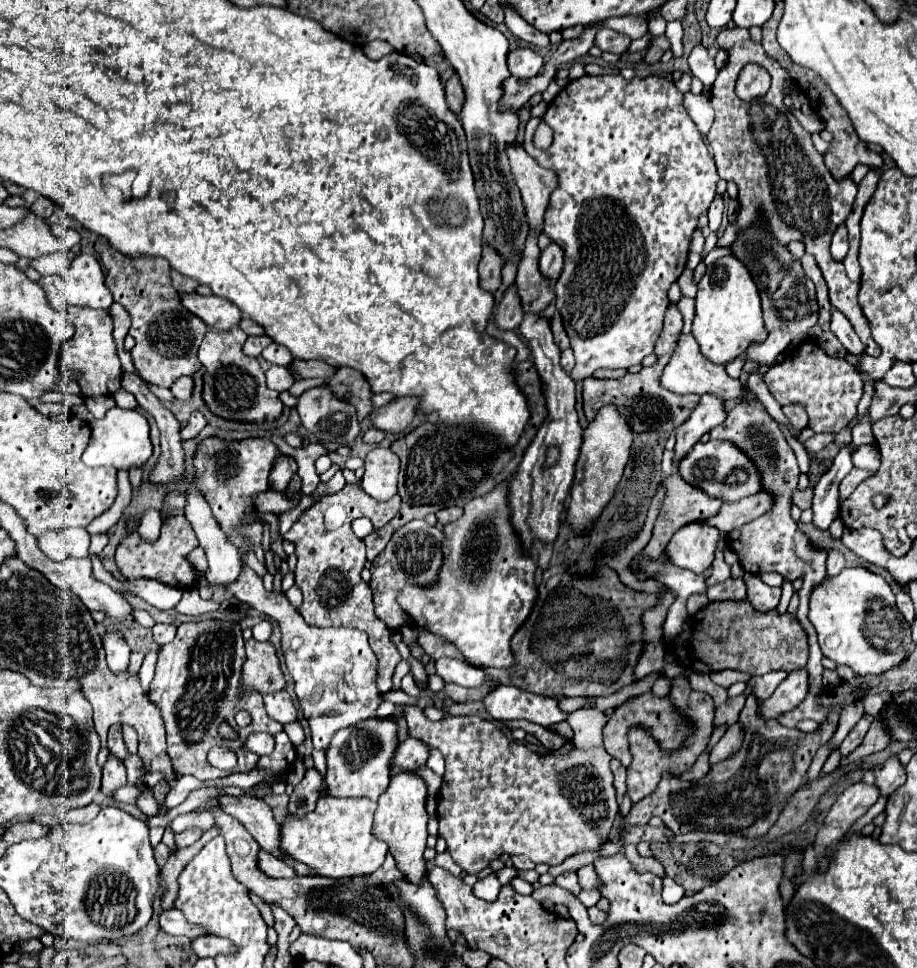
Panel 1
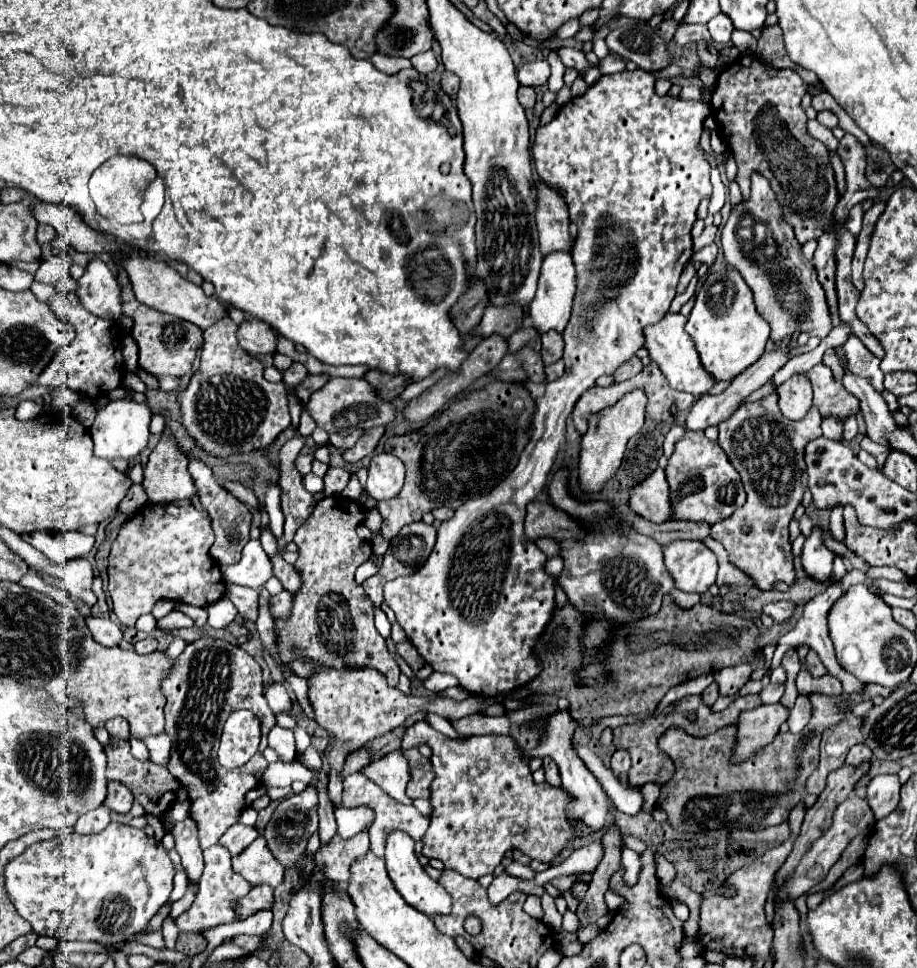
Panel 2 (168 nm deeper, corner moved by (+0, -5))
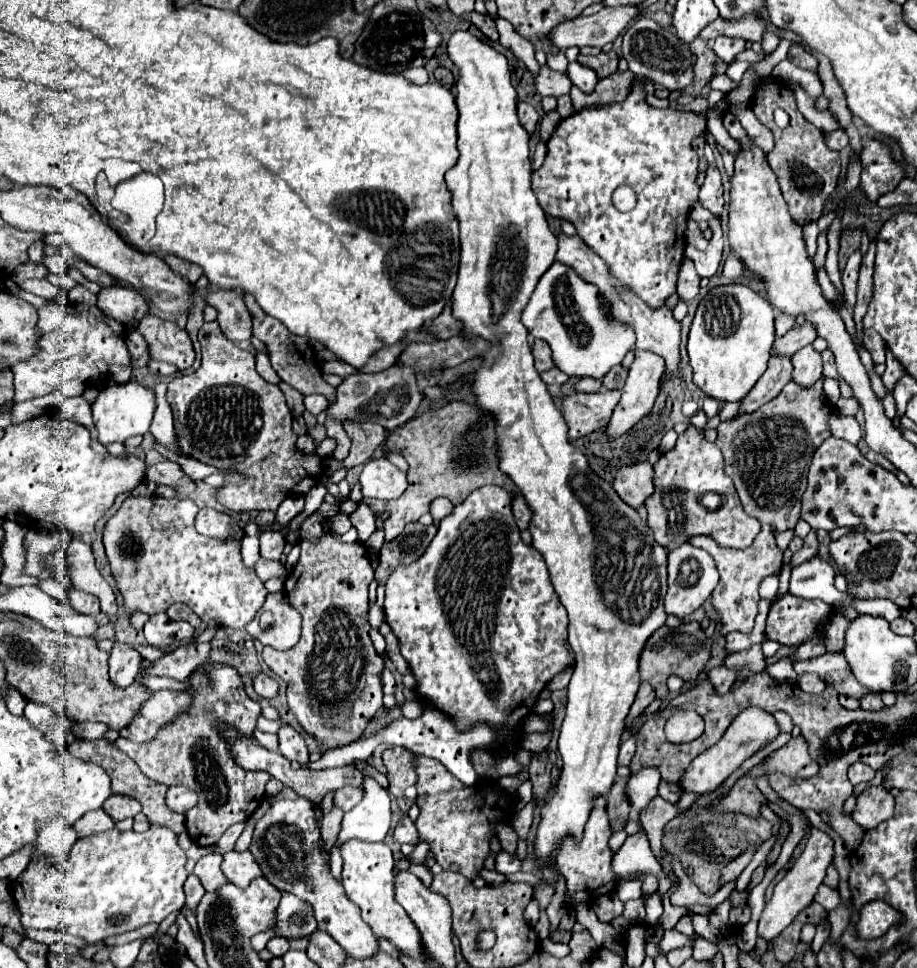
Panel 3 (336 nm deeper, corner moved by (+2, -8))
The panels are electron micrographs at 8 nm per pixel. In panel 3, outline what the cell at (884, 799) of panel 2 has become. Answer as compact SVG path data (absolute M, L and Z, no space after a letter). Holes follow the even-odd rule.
M868 786L858 798L856 808L852 812L852 820L864 828L870 830L878 826L880 822L892 818L894 814L894 798L884 786Z

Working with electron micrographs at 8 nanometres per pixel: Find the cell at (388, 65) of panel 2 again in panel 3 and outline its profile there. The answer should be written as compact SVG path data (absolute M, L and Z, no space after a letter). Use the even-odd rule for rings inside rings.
M410 68L404 72L404 76L414 82L414 84L426 84L428 82L428 72L426 68Z

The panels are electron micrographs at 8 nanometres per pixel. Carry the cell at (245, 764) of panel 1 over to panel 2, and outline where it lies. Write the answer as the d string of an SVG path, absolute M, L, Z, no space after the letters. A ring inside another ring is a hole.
M200 637L192 643L186 645L186 649L180 653L180 657L174 661L172 665L172 673L168 673L168 677L164 677L164 681L160 681L160 689L166 697L166 733L172 739L172 751L170 751L170 763L168 763L168 771L180 781L190 785L190 795L192 795L192 809L190 809L190 817L198 823L198 839L200 839L200 847L206 849L214 843L218 843L220 835L234 823L238 823L238 815L244 809L244 795L254 789L256 785L260 785L260 777L266 769L266 759L262 755L262 751L266 749L266 737L270 733L270 729L276 725L276 717L274 713L268 709L266 697L264 697L264 683L262 683L262 669L260 665L242 649L236 647L228 641L222 639L212 639L212 637ZM240 709L250 709L258 719L260 719L260 729L262 729L262 741L260 747L256 751L256 757L252 757L246 765L226 771L224 767L218 765L216 761L216 751L218 751L218 743L220 743L220 735L222 735L222 727L226 723L226 719Z

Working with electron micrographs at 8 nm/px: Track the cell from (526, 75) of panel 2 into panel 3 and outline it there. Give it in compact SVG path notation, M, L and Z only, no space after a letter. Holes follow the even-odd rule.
M546 66L540 68L540 76L536 78L536 90L540 96L558 98L558 96L570 94L570 88L572 88L572 82L566 72L554 72Z

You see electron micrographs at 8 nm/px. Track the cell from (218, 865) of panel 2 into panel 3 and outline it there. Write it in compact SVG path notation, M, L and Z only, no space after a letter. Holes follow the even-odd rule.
M208 854L204 858L200 858L192 870L194 876L200 878L204 890L208 892L214 892L218 890L222 884L226 884L226 876L222 874L220 870L220 864L222 864L222 854Z

